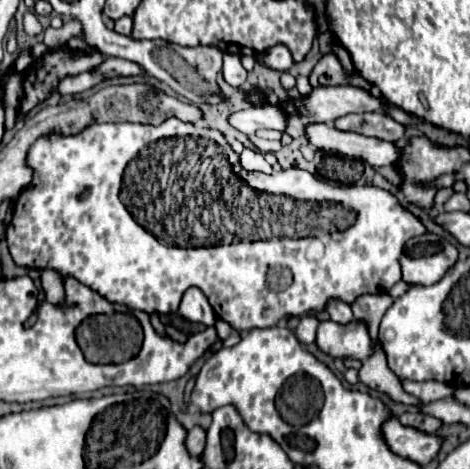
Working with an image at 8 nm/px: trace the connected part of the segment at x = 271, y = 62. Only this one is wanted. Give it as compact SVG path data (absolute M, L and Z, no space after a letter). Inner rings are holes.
M281 44L271 48L271 50L267 50L263 54L263 62L265 62L265 66L275 68L275 70L289 70L291 68L291 56L289 56L287 48L281 46Z

